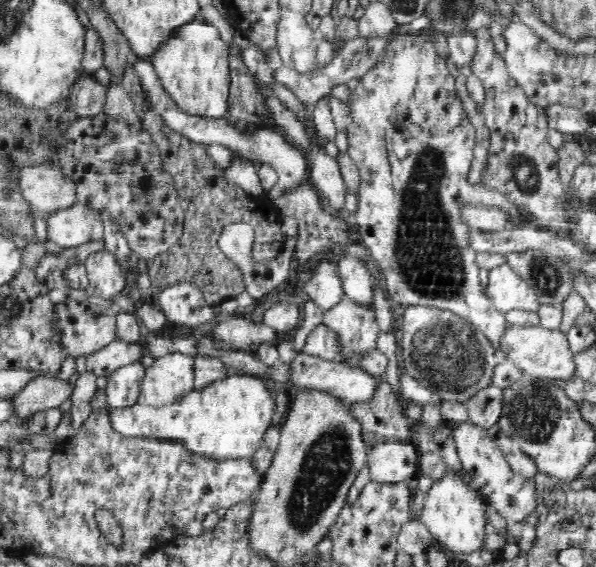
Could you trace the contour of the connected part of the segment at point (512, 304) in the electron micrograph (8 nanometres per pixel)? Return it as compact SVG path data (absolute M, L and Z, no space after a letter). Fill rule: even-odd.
M508 264L489 271L485 291L493 307L505 314L505 320L510 326L533 329L540 325L540 316L536 324L526 324L526 312L537 314L541 302L534 289Z

